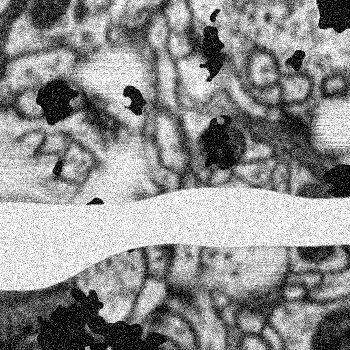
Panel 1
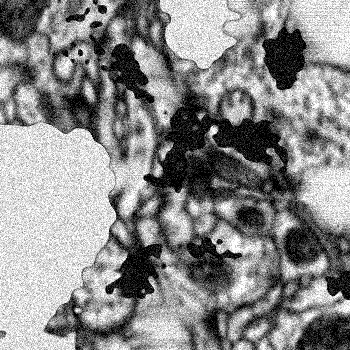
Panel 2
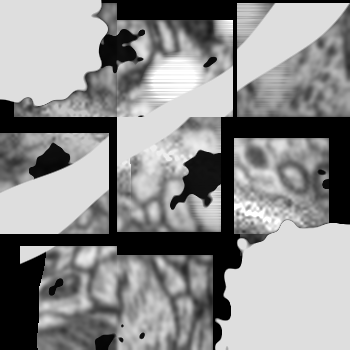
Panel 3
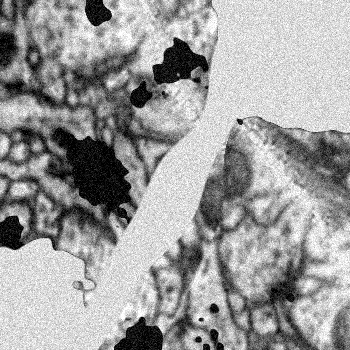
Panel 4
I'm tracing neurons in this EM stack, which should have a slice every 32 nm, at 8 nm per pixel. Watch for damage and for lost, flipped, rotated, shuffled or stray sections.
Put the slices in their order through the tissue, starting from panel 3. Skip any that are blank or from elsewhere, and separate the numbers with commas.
3, 4, 1, 2

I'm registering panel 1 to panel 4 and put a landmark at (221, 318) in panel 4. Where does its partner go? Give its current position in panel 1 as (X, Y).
(199, 307)

